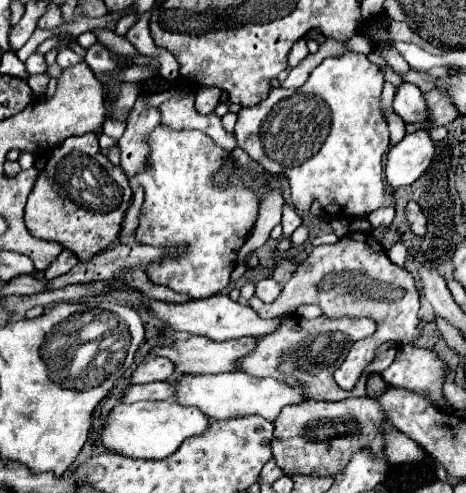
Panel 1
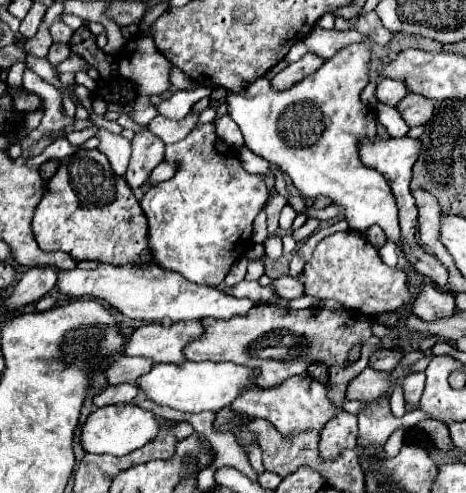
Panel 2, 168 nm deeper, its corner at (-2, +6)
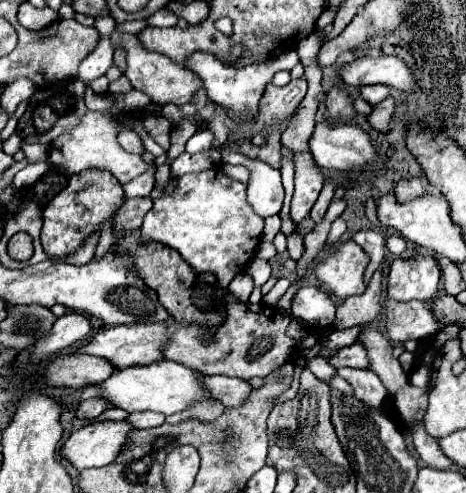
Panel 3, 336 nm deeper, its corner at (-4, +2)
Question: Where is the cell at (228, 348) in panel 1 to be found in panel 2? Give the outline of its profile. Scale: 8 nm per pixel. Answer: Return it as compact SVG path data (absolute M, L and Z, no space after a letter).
M178 322L178 324L144 324L132 330L124 344L126 356L144 356L154 364L160 362L184 362L182 348L202 334L200 322Z

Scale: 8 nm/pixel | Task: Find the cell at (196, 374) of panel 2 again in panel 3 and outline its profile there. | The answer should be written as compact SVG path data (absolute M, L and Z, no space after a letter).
M164 360L164 362L154 362L152 366L132 366L118 370L98 388L100 388L100 396L104 396L112 406L120 406L128 412L152 410L170 416L188 410L190 406L194 406L194 402L216 402L216 398L204 386L202 380L204 374L200 374L198 370L192 370L172 360Z

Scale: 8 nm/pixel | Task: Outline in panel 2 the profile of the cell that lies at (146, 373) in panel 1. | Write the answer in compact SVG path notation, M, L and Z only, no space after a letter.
M120 356L112 360L106 368L104 374L108 378L108 384L122 384L122 382L134 382L138 376L146 374L154 364L146 358L128 358Z

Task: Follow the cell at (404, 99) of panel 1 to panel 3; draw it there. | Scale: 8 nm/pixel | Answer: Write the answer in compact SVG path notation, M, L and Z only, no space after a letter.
M374 84L374 86L362 86L362 96L368 104L376 106L380 104L382 100L386 100L390 96L390 88L388 86L382 86L382 84Z

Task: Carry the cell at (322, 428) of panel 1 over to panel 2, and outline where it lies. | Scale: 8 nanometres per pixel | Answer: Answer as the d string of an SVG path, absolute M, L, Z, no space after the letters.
M306 376L306 378L288 378L282 386L274 388L260 388L258 390L244 390L230 406L246 414L248 418L264 418L272 422L282 434L294 434L302 430L322 430L322 426L336 414L332 402L326 396L324 384Z

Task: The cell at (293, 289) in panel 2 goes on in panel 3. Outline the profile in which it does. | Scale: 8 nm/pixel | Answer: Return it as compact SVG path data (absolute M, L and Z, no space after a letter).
M316 286L300 288L290 304L290 312L294 318L304 320L310 326L330 326L336 316L336 306L330 296L324 294Z

